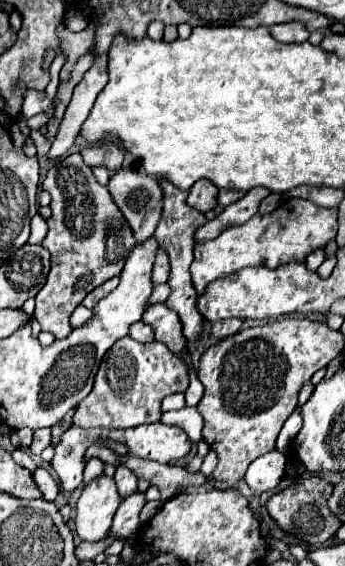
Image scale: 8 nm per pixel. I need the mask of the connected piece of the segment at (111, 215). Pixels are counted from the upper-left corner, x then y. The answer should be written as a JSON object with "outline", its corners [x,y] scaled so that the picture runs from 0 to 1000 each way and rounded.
{"outline":[[[217,269],[177,286],[165,283],[165,290],[136,304],[125,332],[148,343],[154,371],[136,389],[142,410],[119,431],[148,445],[148,481],[130,505],[101,523],[107,537],[96,558],[119,572],[119,583],[183,601],[212,583],[200,562],[235,530],[287,502],[351,484],[362,456],[391,435],[391,420],[316,336],[275,318],[235,272]]]}

